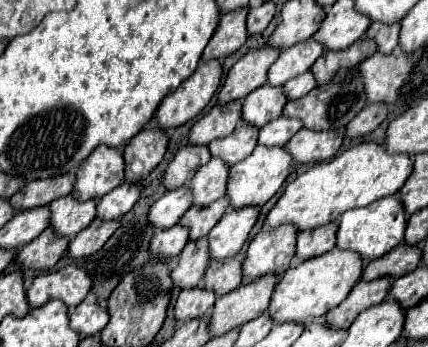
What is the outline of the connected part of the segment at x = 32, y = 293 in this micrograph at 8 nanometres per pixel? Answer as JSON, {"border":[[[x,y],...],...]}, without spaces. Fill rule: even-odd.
{"border":[[[67,265],[59,271],[37,275],[31,289],[27,291],[27,299],[31,307],[39,307],[51,299],[61,299],[69,307],[79,305],[91,289],[91,277],[83,267]]]}

